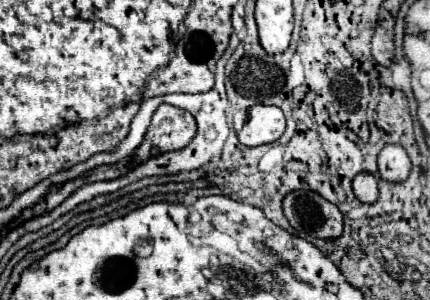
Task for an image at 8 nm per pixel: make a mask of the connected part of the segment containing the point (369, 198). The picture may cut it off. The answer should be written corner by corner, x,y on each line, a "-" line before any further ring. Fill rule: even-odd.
368,172
356,174
352,180
352,188
356,198
364,204
372,204
378,198
378,182
374,174
368,174

